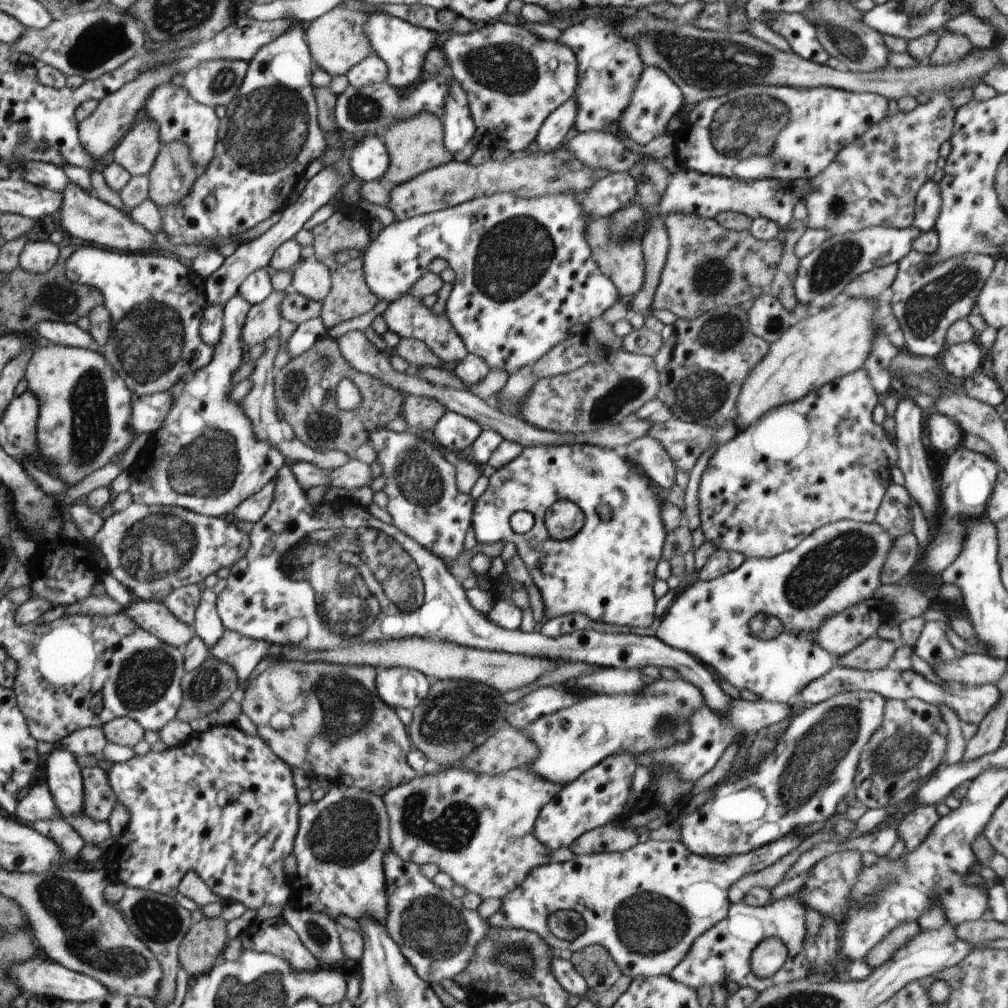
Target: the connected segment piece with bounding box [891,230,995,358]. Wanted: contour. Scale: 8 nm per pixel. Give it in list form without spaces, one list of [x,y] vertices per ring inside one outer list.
[[[934,230],[922,232],[913,240],[911,252],[896,263],[897,278],[891,285],[892,311],[904,333],[903,350],[916,357],[940,357],[946,348],[944,342],[950,326],[972,313],[976,298],[995,266],[995,259],[990,256],[967,253],[939,263],[926,273],[918,270],[938,244],[939,237]]]

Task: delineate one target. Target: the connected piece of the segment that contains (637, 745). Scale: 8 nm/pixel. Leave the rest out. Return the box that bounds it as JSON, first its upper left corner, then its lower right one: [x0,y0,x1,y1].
[526,678,705,787]

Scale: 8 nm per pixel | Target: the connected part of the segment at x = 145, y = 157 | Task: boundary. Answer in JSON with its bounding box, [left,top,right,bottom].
[114,118,161,176]

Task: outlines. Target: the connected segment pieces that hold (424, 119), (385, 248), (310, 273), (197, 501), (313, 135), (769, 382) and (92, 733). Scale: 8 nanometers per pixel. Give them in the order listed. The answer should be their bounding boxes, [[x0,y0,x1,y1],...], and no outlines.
[[378,113,454,188],[358,171,637,374],[292,257,331,303],[129,296,286,517],[159,18,325,244],[733,299,875,431],[37,727,107,757]]

